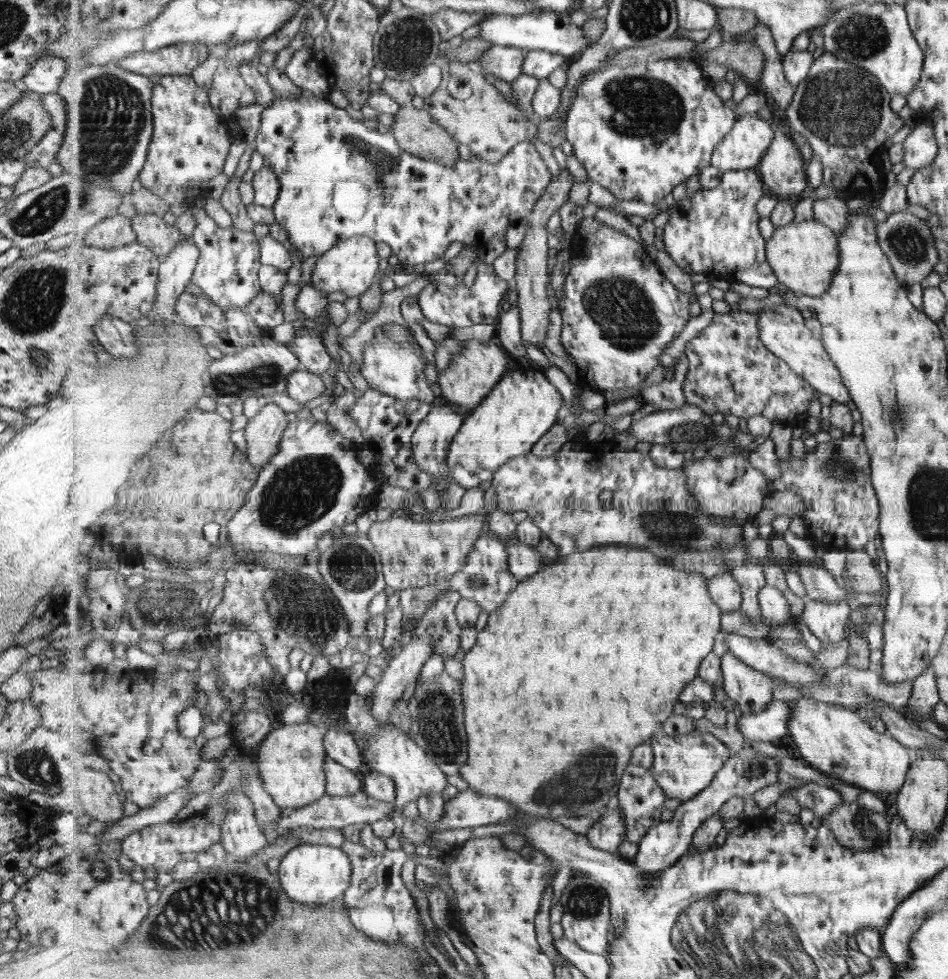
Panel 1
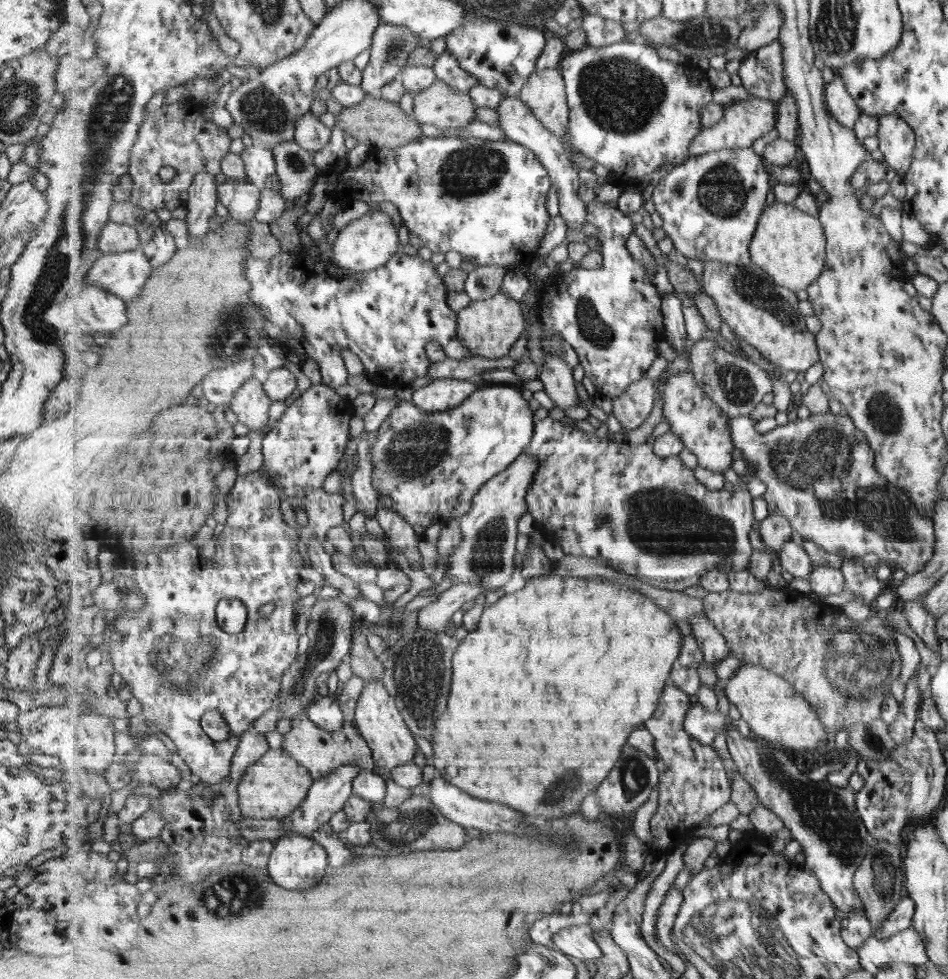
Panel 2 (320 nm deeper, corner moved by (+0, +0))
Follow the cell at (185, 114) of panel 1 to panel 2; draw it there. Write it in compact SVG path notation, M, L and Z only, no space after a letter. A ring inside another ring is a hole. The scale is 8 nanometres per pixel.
M189 99L162 105L148 114L140 128L139 139L132 148L129 175L135 185L131 202L146 210L187 208L193 179L203 171L217 176L222 172L222 160L229 152L231 136L225 128L217 127L203 118L206 106Z

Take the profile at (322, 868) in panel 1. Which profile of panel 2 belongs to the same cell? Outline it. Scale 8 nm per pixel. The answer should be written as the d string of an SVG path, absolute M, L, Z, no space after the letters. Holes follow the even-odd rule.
M293 834L275 842L267 870L273 876L273 880L283 888L299 890L299 888L310 889L317 886L324 878L329 865L329 854L321 844L313 838Z

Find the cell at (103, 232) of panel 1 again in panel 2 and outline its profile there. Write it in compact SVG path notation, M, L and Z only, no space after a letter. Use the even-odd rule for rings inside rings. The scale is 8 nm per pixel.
M109 221L99 237L99 246L100 251L105 255L140 250L140 234L134 226Z

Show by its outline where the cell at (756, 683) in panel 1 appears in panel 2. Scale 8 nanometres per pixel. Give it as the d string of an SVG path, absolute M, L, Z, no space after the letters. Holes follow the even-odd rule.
M707 615L691 617L690 626L692 626L692 632L696 636L708 664L715 667L720 660L731 655L727 639Z

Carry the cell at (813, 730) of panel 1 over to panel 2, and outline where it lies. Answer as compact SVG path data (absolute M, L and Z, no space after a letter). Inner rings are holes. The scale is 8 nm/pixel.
M745 663L724 683L725 695L729 702L740 711L740 716L749 724L751 730L770 743L778 743L787 750L797 749L822 754L820 748L827 745L831 750L828 729L824 728L818 715L819 710L782 676L761 665Z

